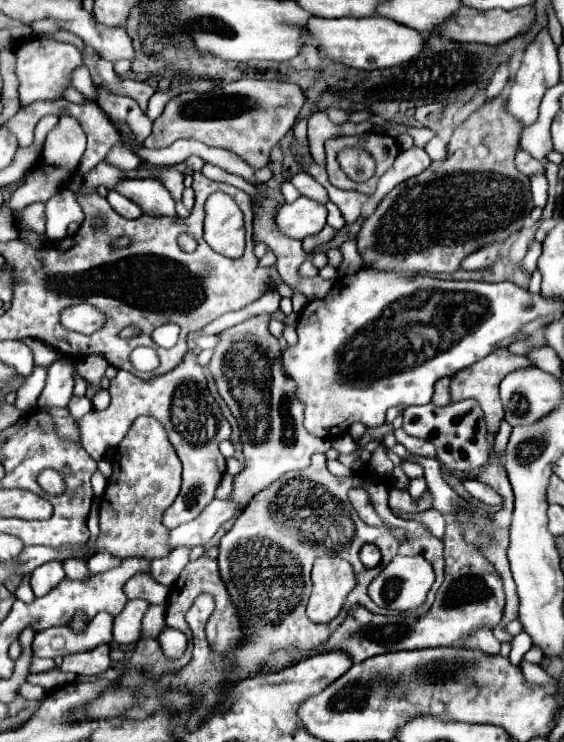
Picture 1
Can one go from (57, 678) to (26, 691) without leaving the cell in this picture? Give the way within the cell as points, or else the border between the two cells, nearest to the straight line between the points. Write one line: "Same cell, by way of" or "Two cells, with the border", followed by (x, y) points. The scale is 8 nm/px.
Two cells, with the border (27, 681), (31, 684), (42, 686), (48, 692)

